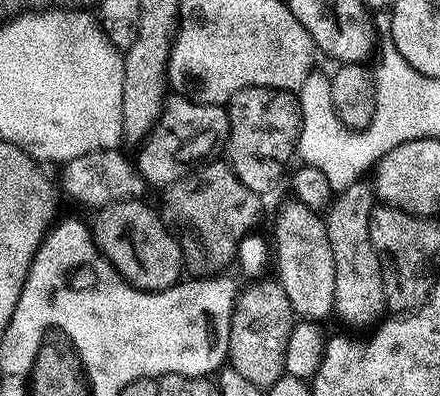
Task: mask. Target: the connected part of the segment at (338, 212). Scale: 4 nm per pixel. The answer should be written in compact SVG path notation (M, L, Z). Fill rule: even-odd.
M358 181L343 189L334 198L327 208L324 216L327 240L331 245L332 256L335 261L335 291L333 310L336 317L353 327L361 327L364 323L373 325L386 314L385 290L383 289L383 273L381 262L377 256L375 245L371 241L371 213L375 206L375 192L368 182Z

